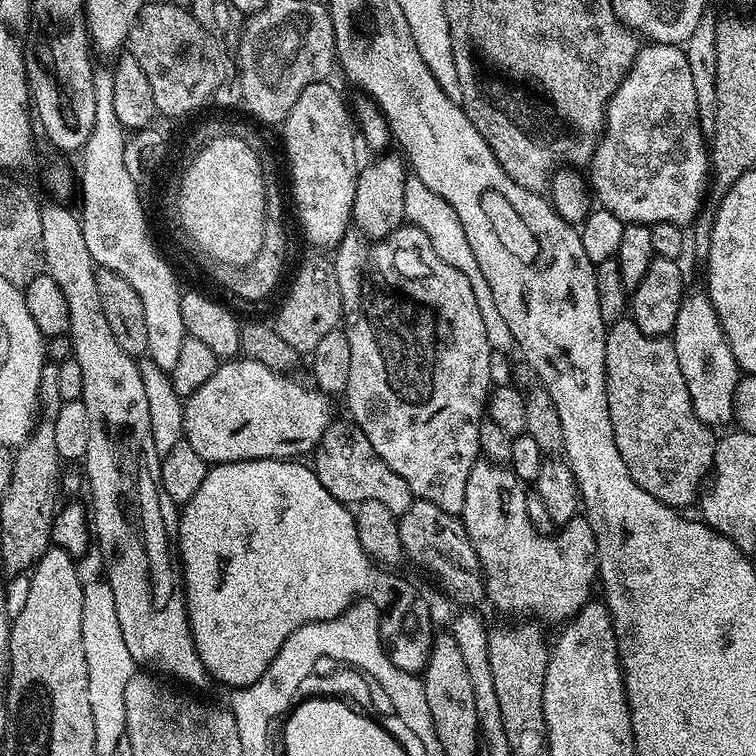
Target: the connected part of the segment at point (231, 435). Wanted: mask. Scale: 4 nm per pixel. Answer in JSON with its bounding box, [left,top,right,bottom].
[183,358,334,466]

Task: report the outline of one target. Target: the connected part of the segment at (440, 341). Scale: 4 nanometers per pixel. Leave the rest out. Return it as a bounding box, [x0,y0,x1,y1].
[334,226,493,514]

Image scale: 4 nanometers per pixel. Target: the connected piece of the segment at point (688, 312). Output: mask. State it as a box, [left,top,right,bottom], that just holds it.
[670,291,742,426]

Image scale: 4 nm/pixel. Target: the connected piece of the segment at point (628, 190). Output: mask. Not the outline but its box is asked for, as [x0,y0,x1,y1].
[590,43,710,228]

